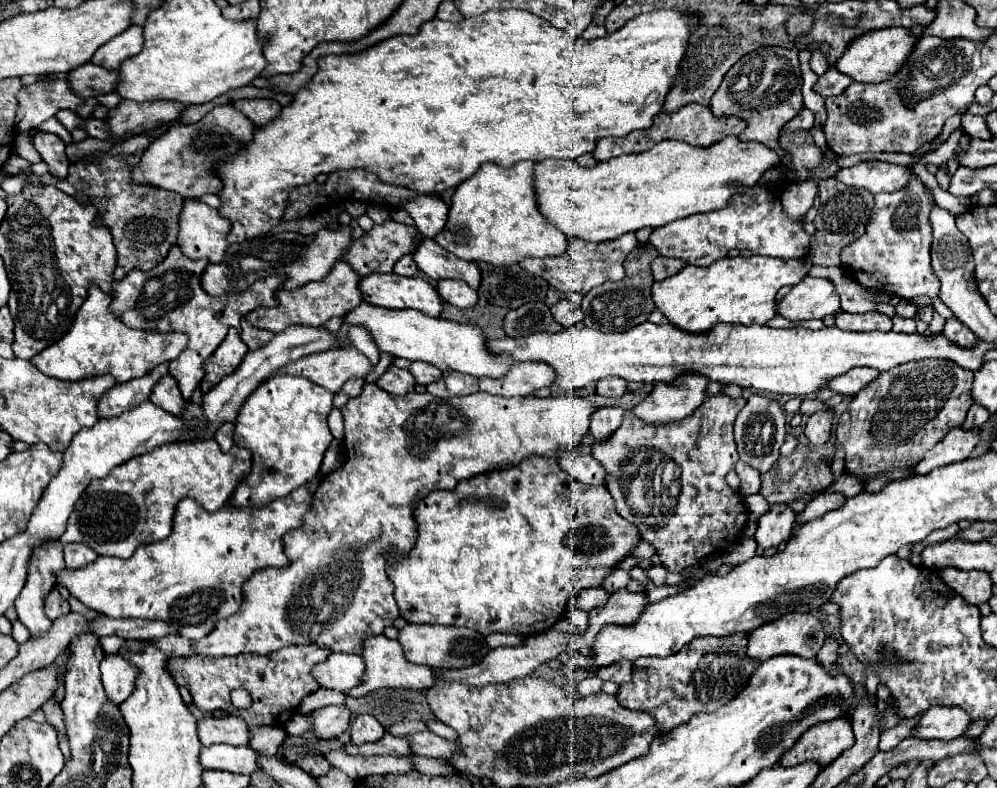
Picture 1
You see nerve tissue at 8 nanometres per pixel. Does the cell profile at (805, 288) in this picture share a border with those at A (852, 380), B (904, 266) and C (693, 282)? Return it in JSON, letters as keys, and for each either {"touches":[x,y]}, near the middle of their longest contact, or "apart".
{"A":"apart","B":"apart","C":{"touches":[800,280]}}

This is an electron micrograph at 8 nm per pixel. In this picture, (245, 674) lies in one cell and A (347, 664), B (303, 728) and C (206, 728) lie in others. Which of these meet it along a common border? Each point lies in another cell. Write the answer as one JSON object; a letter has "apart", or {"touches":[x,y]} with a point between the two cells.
{"A":{"touches":[312,670]},"B":{"touches":[290,719]},"C":{"touches":[241,718]}}

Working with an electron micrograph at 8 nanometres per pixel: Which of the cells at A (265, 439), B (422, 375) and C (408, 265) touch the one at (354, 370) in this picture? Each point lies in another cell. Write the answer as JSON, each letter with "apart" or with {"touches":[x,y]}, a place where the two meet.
{"A":{"touches":[308,379]},"B":"apart","C":"apart"}

